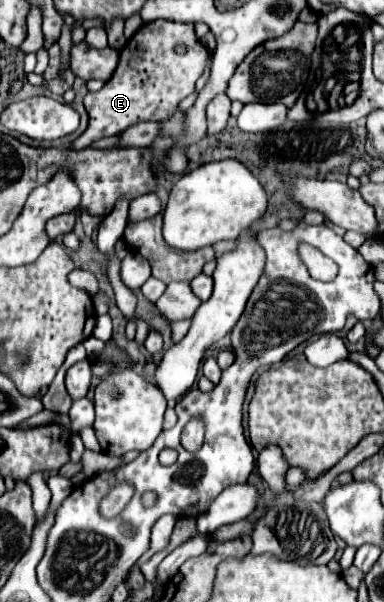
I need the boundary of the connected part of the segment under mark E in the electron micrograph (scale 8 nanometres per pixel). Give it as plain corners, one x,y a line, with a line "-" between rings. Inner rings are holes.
153,20
143,24
137,34
125,44
119,54
115,74
97,92
87,92
85,108
89,114
87,130
69,146
69,150
85,150
101,138
109,138
139,122
163,122
177,112
177,106
187,98
203,74
207,50
195,38
193,24
177,24
169,20
-
185,44
187,52
177,54
175,46

